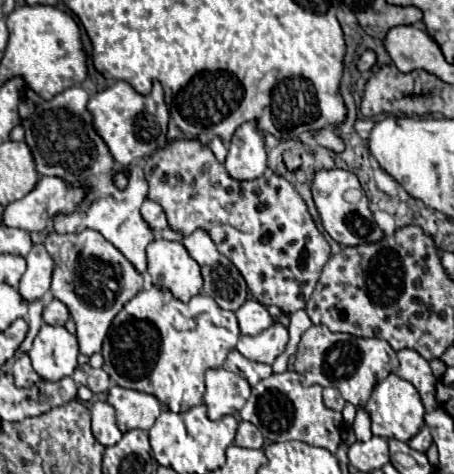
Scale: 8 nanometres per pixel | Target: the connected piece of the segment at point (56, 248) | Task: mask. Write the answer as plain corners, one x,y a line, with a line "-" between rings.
85,229
75,235
49,233
45,239
45,247
55,259
51,293
67,305
77,325
81,353
87,357
91,357
93,353
101,353
103,339
107,337
113,317
123,309
125,301
129,301
143,289
141,273
137,273
133,265
123,257
123,253
95,229

